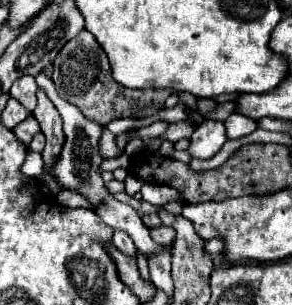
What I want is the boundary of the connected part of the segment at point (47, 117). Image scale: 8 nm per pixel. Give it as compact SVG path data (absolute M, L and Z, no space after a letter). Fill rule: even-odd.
M43 90L37 92L37 108L33 110L33 116L39 122L41 132L47 138L47 144L45 144L41 156L43 156L45 172L49 172L55 166L57 156L61 154L61 148L63 148L63 142L65 142L65 132L63 132L63 120L59 116L57 108L45 96Z

